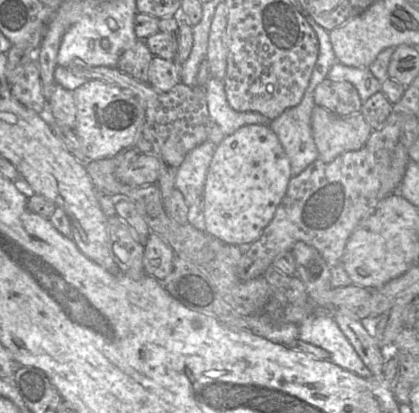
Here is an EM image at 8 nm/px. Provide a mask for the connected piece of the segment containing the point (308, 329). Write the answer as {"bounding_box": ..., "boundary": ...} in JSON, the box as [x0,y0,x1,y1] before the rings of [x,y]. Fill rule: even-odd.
{"bounding_box":[298,310,372,378],"boundary":[[[318,310],[299,323],[298,329],[298,339],[326,350],[334,364],[362,378],[372,376],[331,314]]]}

